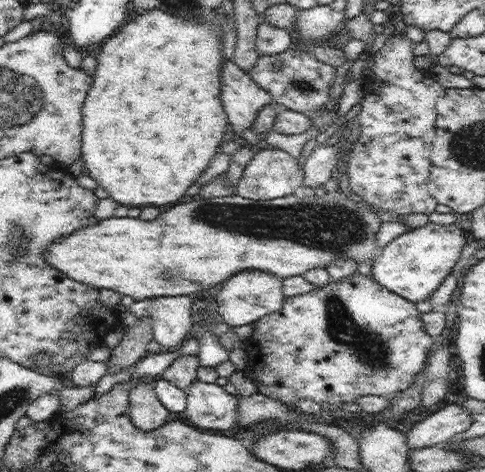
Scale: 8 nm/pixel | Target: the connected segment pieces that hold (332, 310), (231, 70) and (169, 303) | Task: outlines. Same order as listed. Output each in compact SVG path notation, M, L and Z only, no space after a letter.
M357 271L353 276L347 277L342 281L331 281L330 283L328 283L328 285L326 285L326 287L318 287L314 291L310 291L309 293L303 295L285 297L282 308L280 310L270 313L269 315L264 315L261 319L258 319L255 322L252 334L250 334L250 337L246 336L245 339L244 349L247 353L247 366L245 372L254 380L254 383L257 386L257 392L265 394L266 396L269 396L271 399L281 400L282 403L289 402L290 404L296 405L298 404L298 401L301 398L308 398L308 400L314 400L314 402L318 402L318 404L320 405L324 404L324 402L328 402L328 404L330 404L329 410L334 411L335 413L341 412L340 408L342 408L342 404L344 402L355 402L357 398L360 398L361 396L368 396L372 394L383 397L393 397L397 392L402 392L403 390L406 390L406 388L410 387L410 385L414 382L414 376L416 376L416 374L418 374L420 370L424 369L427 366L428 351L430 350L430 347L435 344L434 339L428 334L428 332L426 332L426 329L424 328L424 323L422 322L421 315L422 313L418 311L416 304L410 302L409 300L406 300L403 296L400 296L399 294L392 293L385 287L378 285L378 282L375 282L372 278L362 276L362 274L360 274L360 272Z
M225 59L221 67L222 104L229 118L230 134L237 137L237 132L253 126L259 110L273 104L273 98L234 61Z
M188 294L152 297L134 301L128 310L138 318L149 316L153 326L153 340L161 348L172 348L182 344L195 330L196 322L191 311L193 301L194 296Z

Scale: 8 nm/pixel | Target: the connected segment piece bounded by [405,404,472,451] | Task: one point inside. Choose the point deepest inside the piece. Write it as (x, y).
(439, 428)

